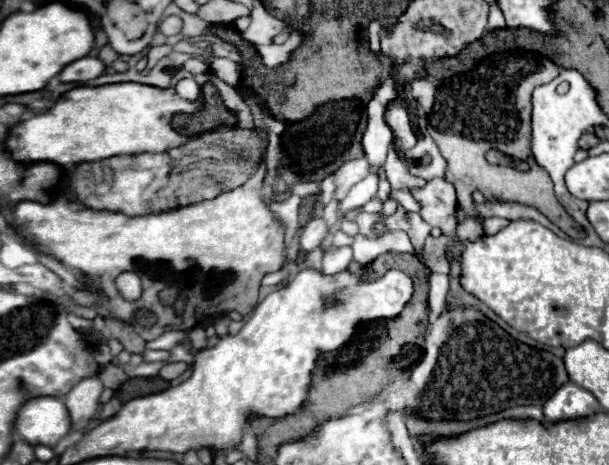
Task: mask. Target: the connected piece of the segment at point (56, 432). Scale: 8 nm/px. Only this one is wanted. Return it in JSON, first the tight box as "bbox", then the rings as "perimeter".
{"bbox":[16,396,70,448],"perimeter":[[[54,396],[28,400],[16,418],[16,430],[32,446],[44,444],[54,448],[70,432],[70,428],[66,404]]]}

